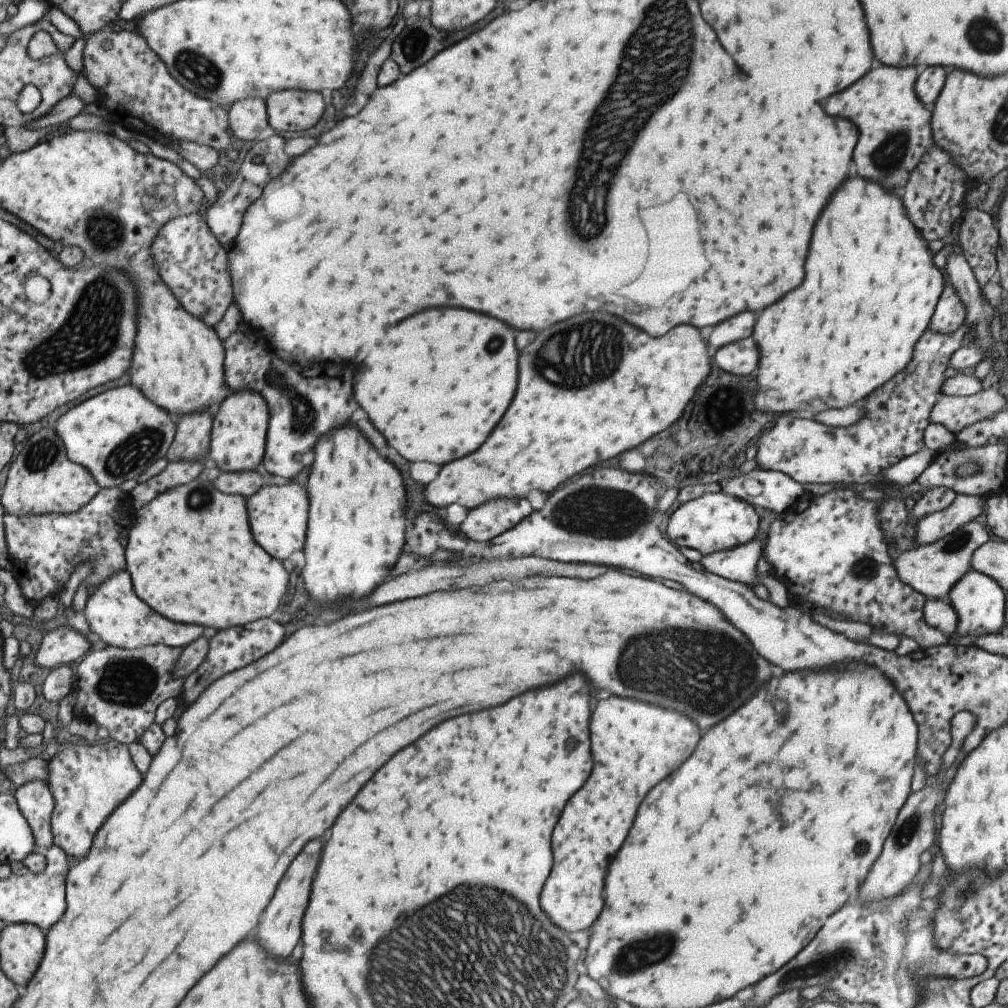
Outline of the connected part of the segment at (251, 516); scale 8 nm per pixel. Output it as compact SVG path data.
M290 483L261 487L245 499L245 508L251 536L265 552L269 552L269 556L283 560L289 558L291 552L301 550L308 514L307 496L303 486Z

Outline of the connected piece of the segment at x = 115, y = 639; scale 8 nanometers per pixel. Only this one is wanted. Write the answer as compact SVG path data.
M127 571L113 572L107 580L101 580L93 592L87 594L85 606L81 611L94 639L98 645L109 645L127 650L163 644L169 648L183 648L189 642L197 640L203 628L199 626L185 626L185 624L173 624L169 620L163 620L157 612L151 612L135 594L131 579Z

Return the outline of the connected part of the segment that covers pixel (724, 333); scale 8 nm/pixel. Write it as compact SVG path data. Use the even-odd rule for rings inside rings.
M741 312L733 318L713 326L713 330L709 332L707 342L705 342L708 351L712 353L725 344L747 338L751 334L753 322L755 322L755 318L751 312Z

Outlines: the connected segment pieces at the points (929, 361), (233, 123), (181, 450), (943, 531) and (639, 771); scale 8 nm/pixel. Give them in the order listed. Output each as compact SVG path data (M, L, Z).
M963 325L953 334L925 329L913 346L909 364L857 404L864 414L854 424L830 427L791 416L779 416L775 422L765 421L765 430L756 442L756 466L782 472L801 484L864 484L881 470L919 452L924 447L922 434L929 411L946 380L943 371L951 354L966 341L965 334L967 326Z
M259 98L233 102L229 105L227 122L235 138L243 141L255 140L268 126L265 104Z
M205 410L189 412L189 414L183 414L183 416L177 416L175 424L175 436L164 457L169 462L173 462L173 460L201 460L201 458L207 457L212 425L210 414L207 414Z
M955 494L953 502L939 512L927 514L915 522L915 547L937 542L963 524L973 521L981 512L988 495Z
M607 696L605 700L597 702L597 706L591 712L589 732L591 732L589 740L591 740L593 770L590 772L589 780L585 780L583 788L569 798L567 814L565 812L561 814L553 830L551 838L553 864L539 894L541 910L549 916L553 924L557 924L567 932L585 930L595 922L595 918L603 908L603 882L609 858L623 844L627 830L631 828L633 816L637 812L637 806L651 790L651 786L669 776L691 756L700 738L699 728L685 714L619 696Z

